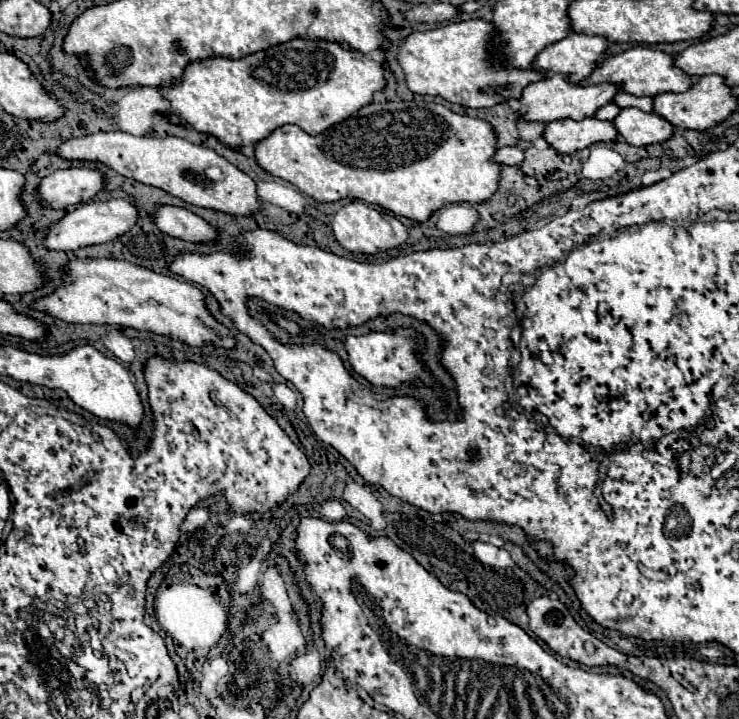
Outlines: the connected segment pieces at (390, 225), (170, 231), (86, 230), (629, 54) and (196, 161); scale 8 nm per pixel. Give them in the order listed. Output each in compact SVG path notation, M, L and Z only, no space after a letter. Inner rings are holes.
M351 201L349 205L343 205L335 215L333 215L333 233L339 241L341 247L345 247L347 251L353 253L365 253L365 255L373 255L373 253L381 253L387 249L393 249L401 243L407 241L407 227L391 213L385 213L373 205L367 205L363 201Z
M161 205L151 213L151 219L163 233L185 239L185 241L201 243L201 241L211 241L217 237L211 225L207 225L201 217L197 217L185 207Z
M109 199L109 201L83 203L75 211L65 213L63 219L59 219L49 227L47 235L43 237L43 247L55 251L77 251L81 247L113 241L115 237L127 233L135 223L137 223L137 209L129 201Z
M631 47L619 55L611 55L607 59L603 59L601 63L597 63L597 67L593 69L593 73L581 81L581 85L599 85L599 83L611 83L611 85L619 85L621 91L637 95L637 97L655 97L659 93L681 93L687 91L691 87L691 79L673 65L673 57L663 53L663 51L655 51L649 47Z
M123 131L93 133L93 135L83 135L83 137L73 137L63 141L55 153L67 161L81 161L81 163L95 161L95 163L109 165L111 169L115 169L117 173L129 179L159 187L191 205L209 207L209 209L231 213L231 215L247 215L249 211L255 211L259 207L255 181L247 173L233 167L215 151L193 145L179 137L165 137L165 139L135 137ZM211 165L217 165L221 169L223 179L213 181L207 177L207 167Z

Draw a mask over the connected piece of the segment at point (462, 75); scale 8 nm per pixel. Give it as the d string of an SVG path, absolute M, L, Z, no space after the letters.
M469 19L459 23L449 23L443 27L435 27L429 31L415 31L407 35L399 43L399 65L403 67L407 87L419 95L443 97L449 103L459 103L463 107L493 107L507 99L519 99L523 87L533 81L543 79L543 73L535 69L515 69L501 63L495 63L489 55L489 37L493 33L493 25L481 19Z

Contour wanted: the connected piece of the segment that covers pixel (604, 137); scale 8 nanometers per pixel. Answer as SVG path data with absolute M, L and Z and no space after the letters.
M585 117L581 121L561 119L547 123L543 137L555 151L569 155L599 141L615 141L617 129L611 121L599 121L595 117Z

